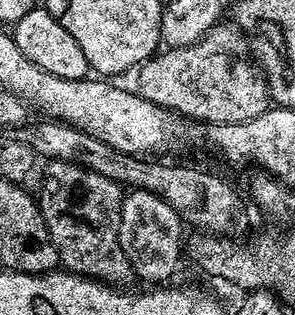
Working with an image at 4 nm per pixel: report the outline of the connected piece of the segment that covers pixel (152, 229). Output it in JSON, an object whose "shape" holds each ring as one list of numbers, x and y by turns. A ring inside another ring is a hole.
{"shape":[[131,190,122,200,120,245,132,263,135,276,148,285,165,284,178,269,184,247,181,214,160,196,146,190]]}

